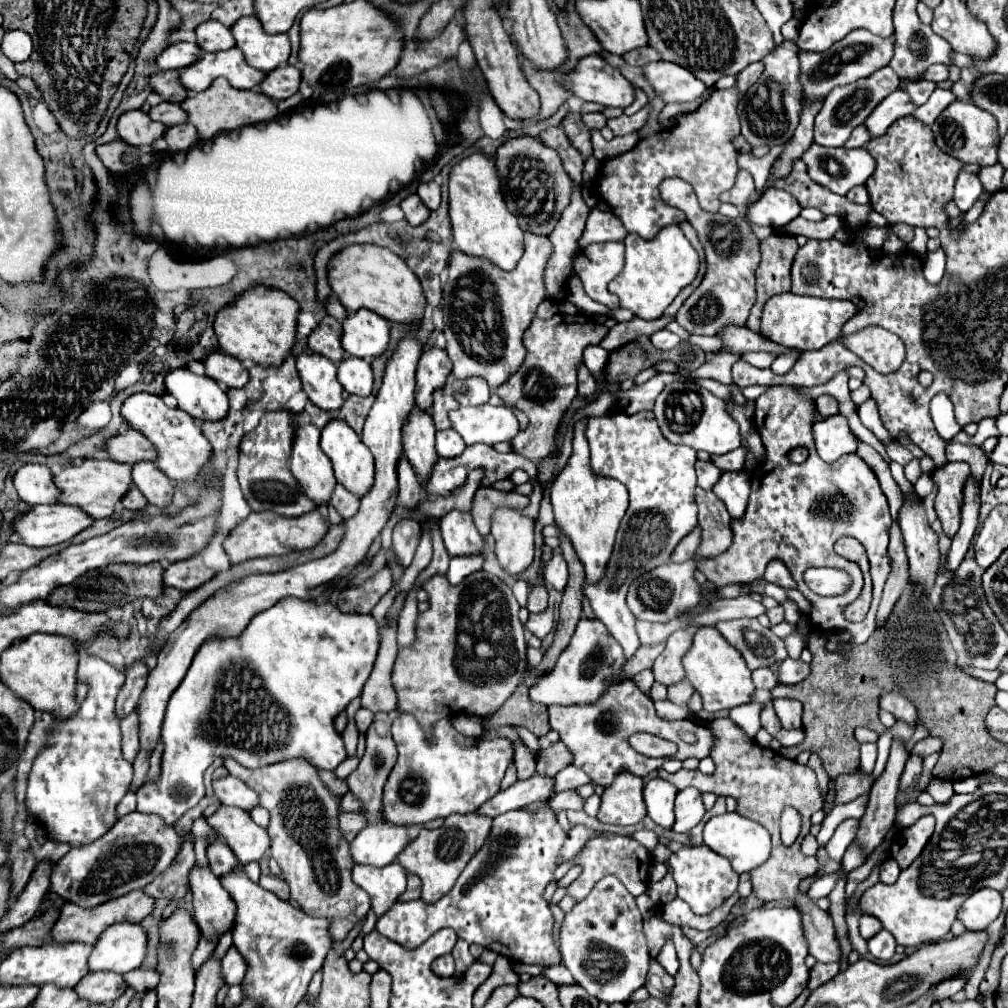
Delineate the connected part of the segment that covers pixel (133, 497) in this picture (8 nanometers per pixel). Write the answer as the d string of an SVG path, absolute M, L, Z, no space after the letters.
M132 488L132 490L126 494L126 498L122 498L122 506L124 506L126 510L138 512L138 510L144 510L146 504L148 504L148 500L140 494L138 488Z

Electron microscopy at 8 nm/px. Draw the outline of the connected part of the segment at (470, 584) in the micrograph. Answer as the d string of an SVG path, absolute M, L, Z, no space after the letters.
M478 570L476 574L464 578L460 586L448 586L444 576L432 576L424 584L424 590L428 592L430 608L416 618L414 644L400 648L398 652L392 672L392 686L398 696L398 712L412 714L422 726L426 738L432 738L432 726L440 718L452 718L454 714L488 718L488 714L494 714L522 682L528 660L524 628L518 620L520 606L512 594L512 588L498 576Z

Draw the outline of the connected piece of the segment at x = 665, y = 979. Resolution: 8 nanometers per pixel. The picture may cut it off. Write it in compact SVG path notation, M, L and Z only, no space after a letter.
M652 960L646 988L648 988L650 996L654 996L654 998L668 998L674 988L674 978L656 960Z

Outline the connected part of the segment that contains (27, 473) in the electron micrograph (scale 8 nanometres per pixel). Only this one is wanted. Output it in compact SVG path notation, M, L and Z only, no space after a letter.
M24 464L14 476L14 486L18 496L30 506L58 504L60 490L54 484L52 472L42 464Z

